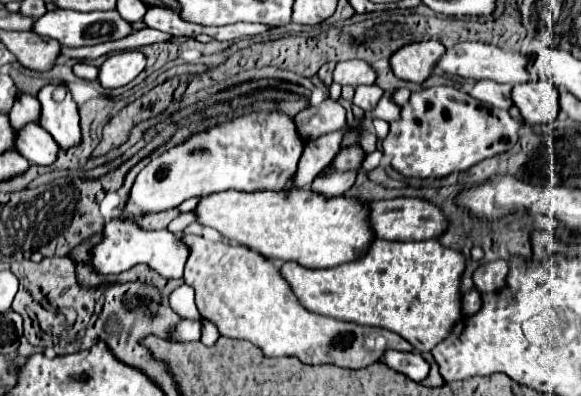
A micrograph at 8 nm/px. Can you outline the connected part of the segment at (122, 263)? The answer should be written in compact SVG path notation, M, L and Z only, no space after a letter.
M110 220L104 228L104 240L92 250L94 268L100 274L120 274L136 264L148 264L156 272L160 272L164 278L180 278L184 264L190 256L190 248L184 244L182 236L170 232L170 230L156 230L146 232L140 230L134 222L120 222Z

